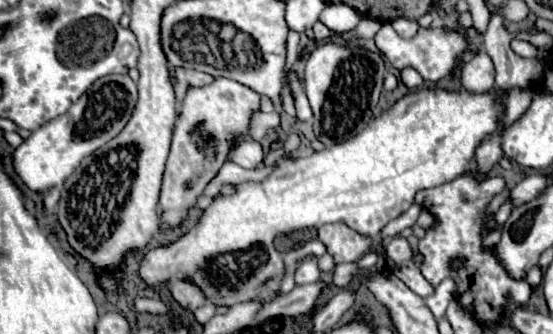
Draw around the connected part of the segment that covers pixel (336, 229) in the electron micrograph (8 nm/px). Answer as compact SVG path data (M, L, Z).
M326 224L318 230L318 238L326 244L336 264L354 262L356 230L348 228L346 224Z

